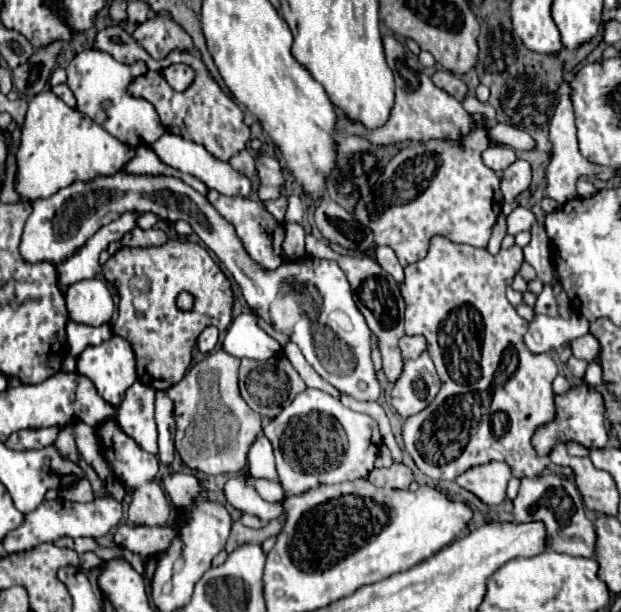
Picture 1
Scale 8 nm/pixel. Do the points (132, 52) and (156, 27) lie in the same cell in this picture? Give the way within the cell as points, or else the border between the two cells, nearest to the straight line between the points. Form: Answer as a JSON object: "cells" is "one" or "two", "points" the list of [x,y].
{"cells":"two","points":[[131,32],[137,44],[140,44],[141,48],[144,48],[155,60],[164,60],[174,51],[188,53],[195,51]]}

